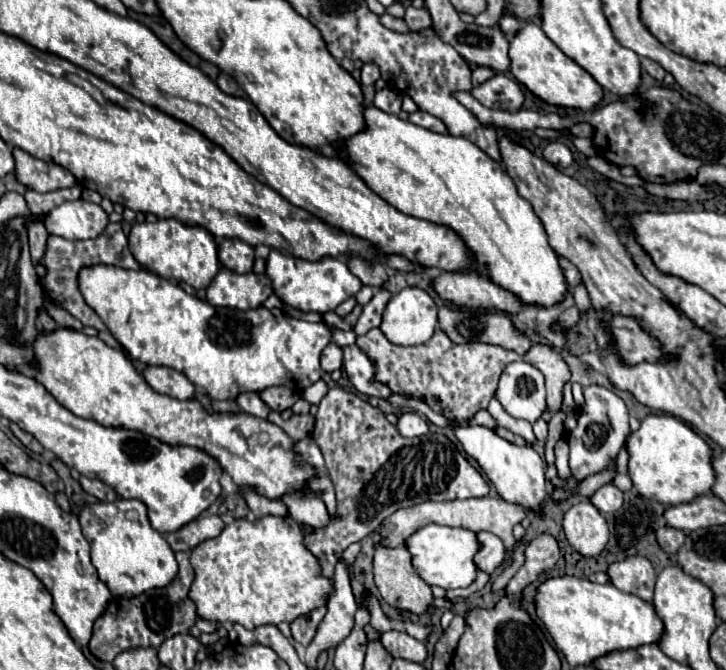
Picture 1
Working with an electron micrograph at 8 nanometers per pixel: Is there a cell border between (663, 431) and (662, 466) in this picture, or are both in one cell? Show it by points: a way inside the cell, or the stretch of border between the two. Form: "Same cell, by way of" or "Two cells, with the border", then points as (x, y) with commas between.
Same cell, by way of (661, 449)

